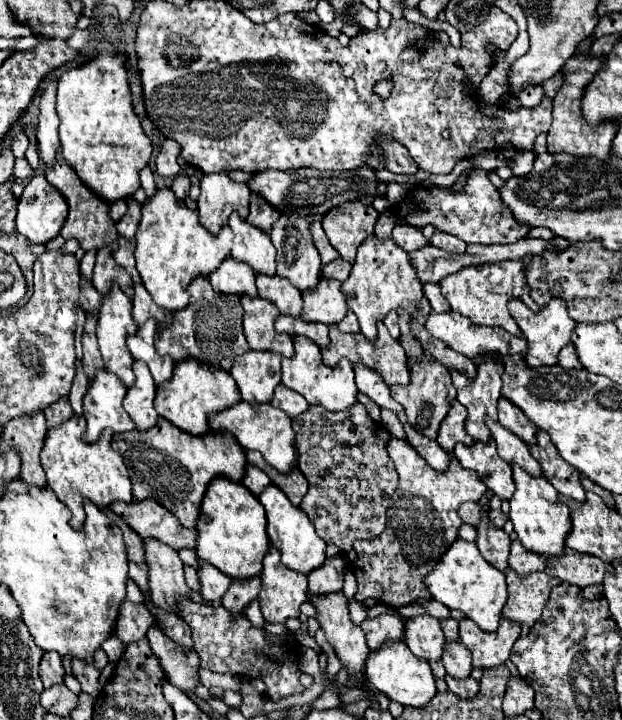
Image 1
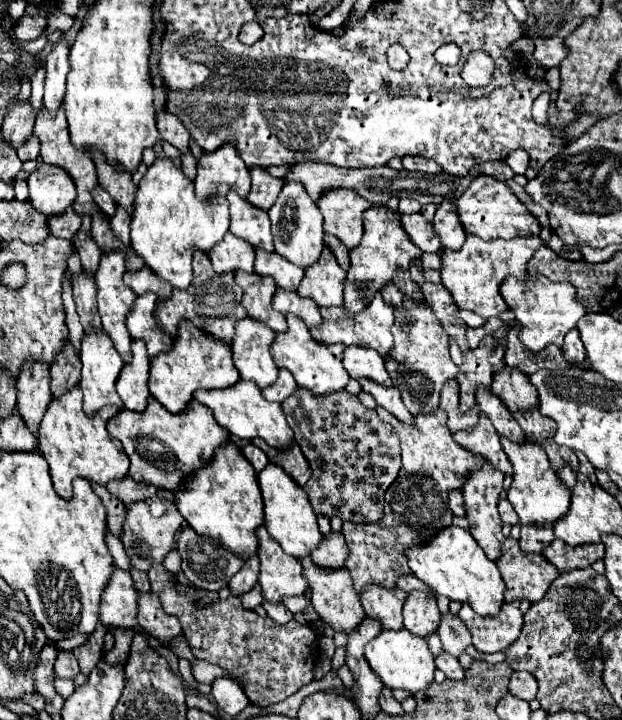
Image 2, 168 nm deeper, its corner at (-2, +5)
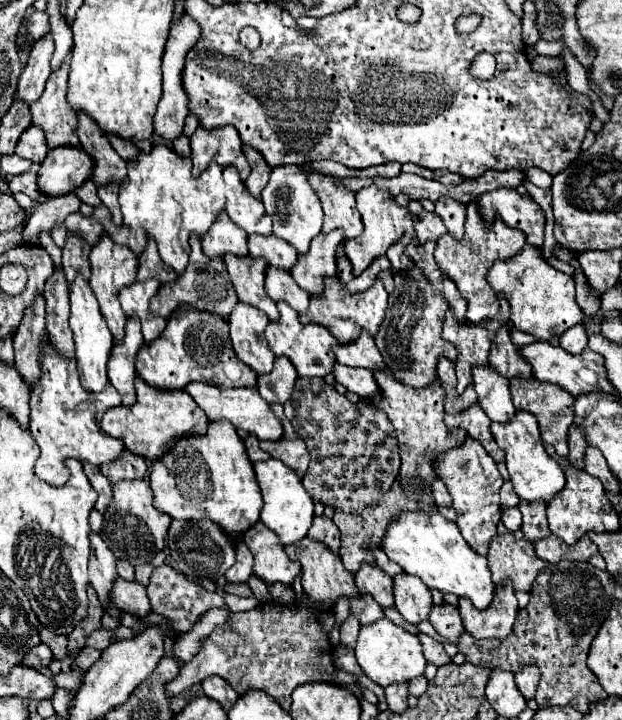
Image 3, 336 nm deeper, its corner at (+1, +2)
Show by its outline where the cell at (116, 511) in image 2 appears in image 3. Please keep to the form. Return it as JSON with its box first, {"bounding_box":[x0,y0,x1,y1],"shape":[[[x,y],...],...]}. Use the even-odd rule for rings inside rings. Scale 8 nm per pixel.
{"bounding_box":[83,462,113,512],"shape":[[[85,462],[85,464],[83,464],[83,470],[85,470],[85,474],[87,474],[89,482],[93,484],[93,488],[95,488],[95,490],[97,490],[97,494],[99,494],[99,498],[97,498],[97,502],[95,502],[95,508],[97,508],[99,512],[105,512],[105,506],[107,506],[109,498],[113,498],[109,478],[107,478],[107,476],[103,476],[103,474],[101,474],[101,470],[99,470],[97,466],[89,464],[89,462]]]}

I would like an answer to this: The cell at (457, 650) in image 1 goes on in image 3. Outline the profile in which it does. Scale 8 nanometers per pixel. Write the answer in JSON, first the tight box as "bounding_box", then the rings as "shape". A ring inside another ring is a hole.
{"bounding_box":[429,602,463,642],"shape":[[[443,602],[439,606],[433,606],[433,610],[429,614],[429,622],[449,642],[457,642],[457,638],[461,636],[463,622],[459,618],[459,612],[457,612],[455,606],[451,606],[447,602]]]}

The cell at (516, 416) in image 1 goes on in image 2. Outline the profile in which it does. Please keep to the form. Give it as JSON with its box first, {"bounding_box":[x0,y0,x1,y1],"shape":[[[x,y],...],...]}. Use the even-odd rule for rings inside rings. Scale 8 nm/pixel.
{"bounding_box":[492,367,538,413],"shape":[[[504,367],[504,371],[496,375],[492,383],[492,391],[512,413],[516,411],[526,413],[532,411],[532,407],[538,407],[536,389],[532,387],[532,383],[528,383],[528,375],[516,369]]]}

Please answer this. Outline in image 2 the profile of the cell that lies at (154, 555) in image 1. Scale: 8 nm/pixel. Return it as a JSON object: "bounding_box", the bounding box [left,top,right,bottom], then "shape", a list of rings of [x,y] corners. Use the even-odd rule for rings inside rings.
{"bounding_box":[124,493,184,571],"shape":[[[158,493],[154,499],[146,499],[144,503],[132,503],[126,507],[128,519],[124,523],[124,549],[132,561],[132,567],[140,571],[148,571],[154,563],[162,563],[170,551],[174,551],[174,533],[180,529],[184,517],[178,513],[172,497]]]}

